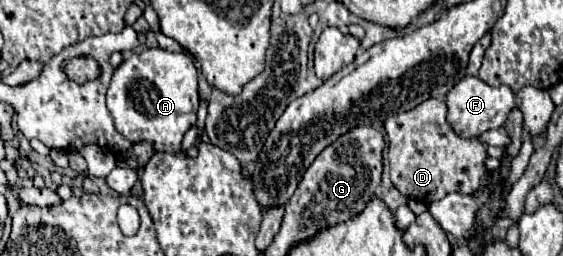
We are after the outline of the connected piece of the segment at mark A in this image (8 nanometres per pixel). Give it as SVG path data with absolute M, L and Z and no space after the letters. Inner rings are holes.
M145 49L123 61L107 89L107 109L113 115L115 129L133 143L151 141L155 151L177 153L185 131L195 123L199 109L197 69L187 53L169 53L165 49Z

